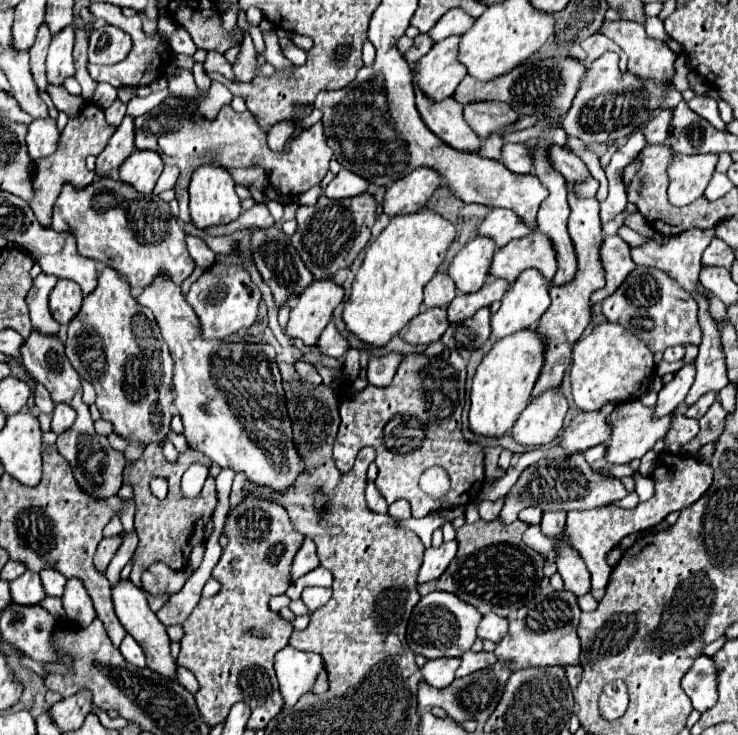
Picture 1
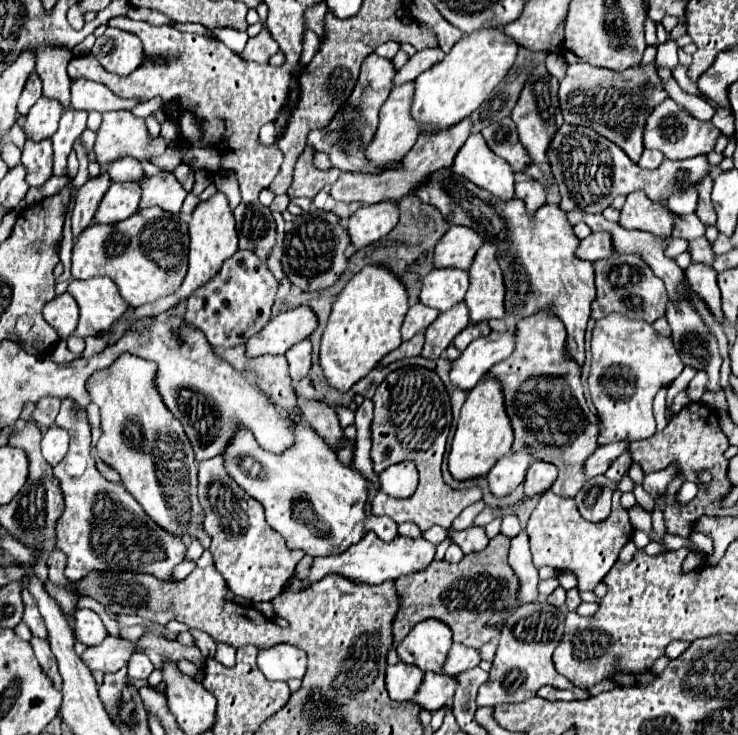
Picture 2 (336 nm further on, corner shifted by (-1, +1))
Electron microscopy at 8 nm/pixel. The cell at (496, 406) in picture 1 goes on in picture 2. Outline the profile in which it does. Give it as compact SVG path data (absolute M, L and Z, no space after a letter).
M482 380L474 390L470 390L462 414L456 426L456 434L452 440L452 448L448 454L448 470L454 480L474 480L482 478L490 472L490 468L506 454L510 454L512 448L512 426L506 418L504 410L504 398L500 384L496 380Z

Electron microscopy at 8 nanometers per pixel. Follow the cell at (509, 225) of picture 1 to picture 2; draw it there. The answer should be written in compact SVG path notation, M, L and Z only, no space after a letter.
M450 226L434 248L434 268L458 268L468 270L476 250L482 246L482 238L466 226Z

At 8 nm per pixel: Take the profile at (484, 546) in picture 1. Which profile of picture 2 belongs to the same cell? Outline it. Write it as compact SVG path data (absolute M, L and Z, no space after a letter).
M498 534L484 550L464 556L458 564L440 560L432 562L428 570L398 578L394 584L400 598L400 610L392 622L394 646L398 646L418 622L424 622L428 618L436 618L450 626L452 642L460 642L464 646L480 648L482 644L496 638L500 630L490 628L488 618L494 612L500 612L514 604L518 592L518 578L508 564L508 550L510 538Z

